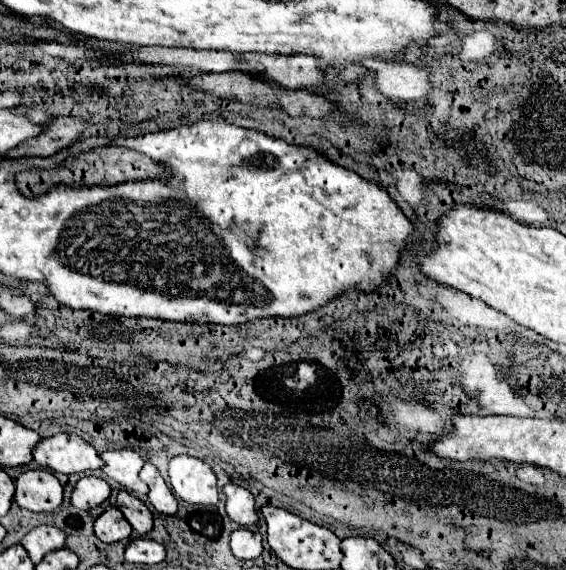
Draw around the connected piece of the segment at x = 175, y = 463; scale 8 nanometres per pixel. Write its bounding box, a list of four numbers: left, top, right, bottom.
[169,456,217,504]

